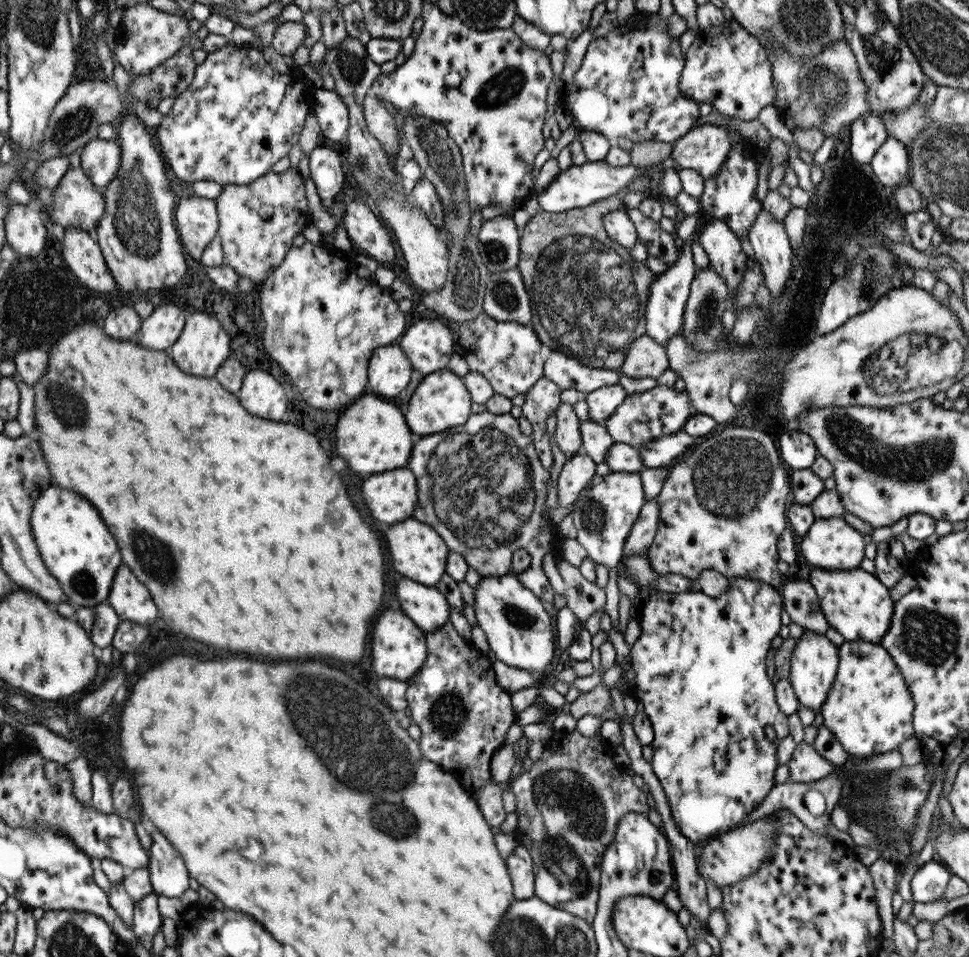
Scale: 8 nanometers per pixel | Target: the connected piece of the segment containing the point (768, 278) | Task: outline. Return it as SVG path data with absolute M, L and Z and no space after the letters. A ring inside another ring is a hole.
M762 203L746 238L764 276L764 287L768 290L770 300L776 302L790 274L793 254L783 224L779 224L764 210Z

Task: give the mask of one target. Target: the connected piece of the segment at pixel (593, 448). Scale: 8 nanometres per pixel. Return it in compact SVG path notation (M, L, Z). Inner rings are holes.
M586 420L579 423L579 432L581 439L581 451L598 465L604 462L607 449L614 440L606 433L603 424Z

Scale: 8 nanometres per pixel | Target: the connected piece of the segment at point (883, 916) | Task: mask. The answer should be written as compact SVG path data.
M878 858L869 867L867 872L872 878L875 889L877 910L882 926L883 940L892 940L892 924L894 914L891 913L891 896L896 892L895 887L895 868L885 858Z

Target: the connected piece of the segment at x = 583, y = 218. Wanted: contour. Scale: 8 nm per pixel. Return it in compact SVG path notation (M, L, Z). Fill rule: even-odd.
M644 141L633 143L630 149L630 163L637 168L634 184L611 196L590 205L572 208L560 213L550 213L540 209L530 217L519 235L519 253L516 269L522 276L524 287L531 304L529 327L541 343L550 350L562 350L582 365L598 369L619 370L623 362L625 349L631 341L645 334L645 307L650 283L655 276L643 262L634 261L628 251L619 246L606 235L602 218L606 212L621 209L622 198L629 192L649 189L649 166L659 165L670 157L671 143Z

